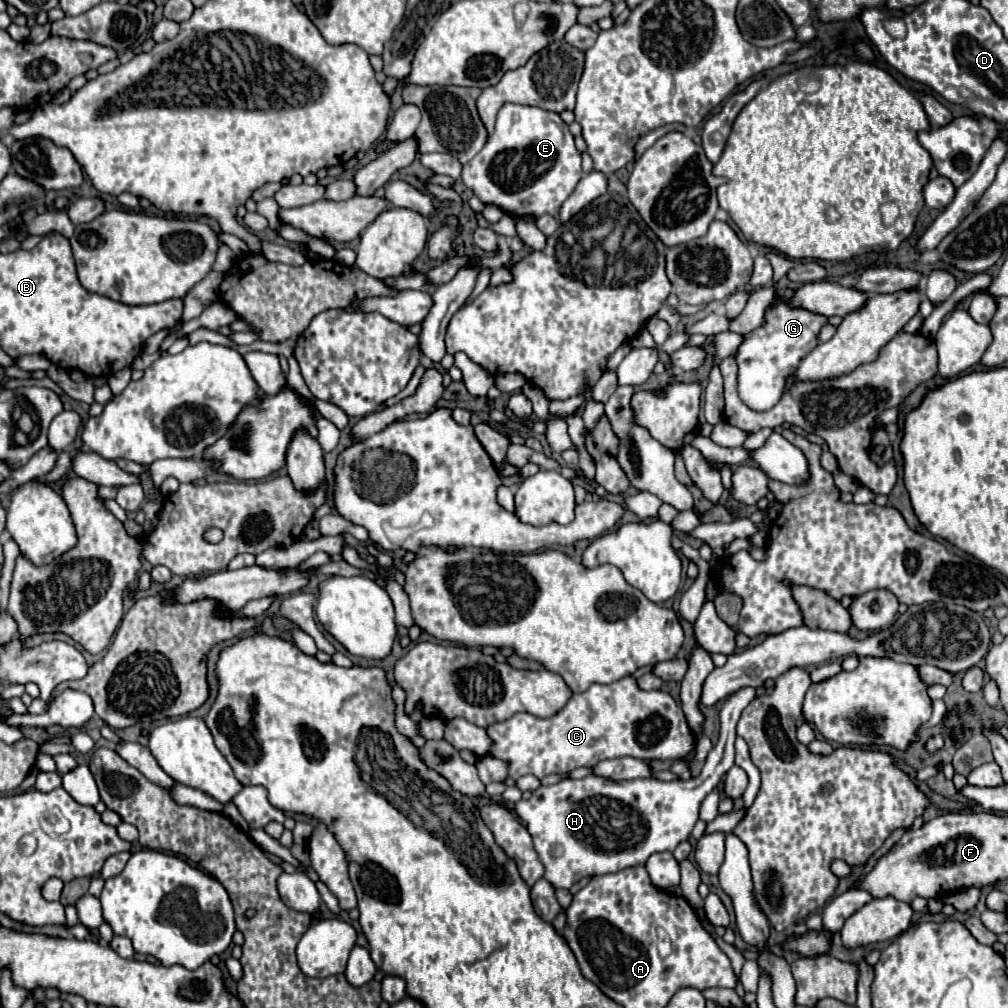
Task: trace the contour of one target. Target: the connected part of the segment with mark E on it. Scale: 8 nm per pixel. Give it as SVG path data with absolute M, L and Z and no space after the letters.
M507 104L497 114L495 132L489 136L483 150L463 166L461 180L463 184L473 190L473 194L483 202L497 206L505 214L513 218L533 216L539 218L543 214L551 214L555 220L559 220L559 208L567 200L567 196L575 190L577 182L581 180L581 154L577 152L573 144L573 136L569 134L567 124L561 120L559 114L539 110L537 106L519 106L519 104Z

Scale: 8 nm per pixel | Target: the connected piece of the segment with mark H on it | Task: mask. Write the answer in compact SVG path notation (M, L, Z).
M743 688L725 700L719 712L719 740L711 748L699 776L687 782L661 782L655 778L615 782L593 776L591 768L575 768L567 774L567 778L581 780L565 780L565 774L551 774L543 778L543 784L553 786L541 784L529 800L519 800L515 804L515 812L525 822L535 842L535 852L545 866L545 878L555 888L571 888L575 882L579 882L579 878L619 872L645 864L651 854L673 852L679 842L687 840L699 818L699 802L735 764L735 726L739 714L747 702L751 702L751 698L755 698L755 688Z

